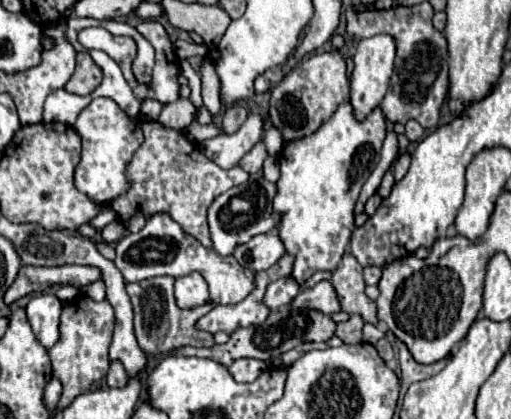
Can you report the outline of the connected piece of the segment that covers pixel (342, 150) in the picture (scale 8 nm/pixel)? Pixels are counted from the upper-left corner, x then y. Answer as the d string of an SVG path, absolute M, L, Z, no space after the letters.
M344 102L314 134L282 150L284 160L280 160L278 192L274 196L274 212L280 214L276 232L286 254L294 256L290 278L298 284L308 280L314 272L334 272L338 268L354 232L354 206L358 194L380 160L384 136L386 118L380 108L358 122L350 102Z

